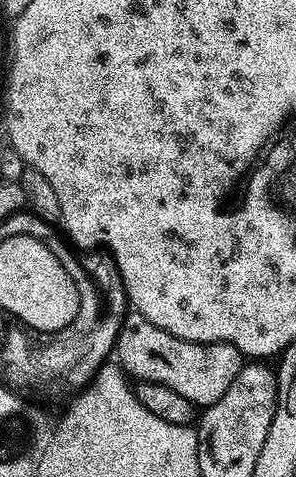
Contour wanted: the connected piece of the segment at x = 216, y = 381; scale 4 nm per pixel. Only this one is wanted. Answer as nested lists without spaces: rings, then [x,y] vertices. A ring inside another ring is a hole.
[[[128,313],[119,330],[114,354],[119,355],[118,366],[132,380],[167,386],[187,397],[196,408],[208,407],[225,389],[233,385],[233,377],[241,373],[245,357],[228,343],[194,343],[181,337],[173,337],[165,329],[150,323],[138,313]]]

